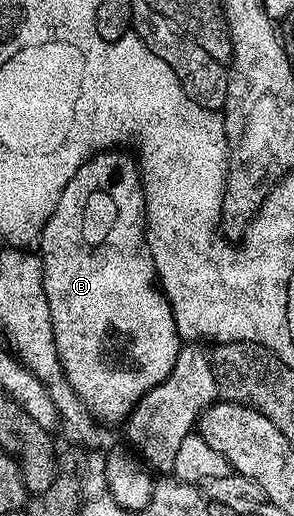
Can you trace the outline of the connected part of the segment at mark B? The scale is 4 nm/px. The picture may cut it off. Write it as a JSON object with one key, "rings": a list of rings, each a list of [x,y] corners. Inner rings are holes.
{"rings":[[[129,151],[96,153],[77,168],[71,183],[67,183],[67,187],[63,187],[63,195],[59,199],[51,219],[47,219],[39,242],[39,254],[45,272],[46,295],[50,301],[51,323],[54,324],[55,347],[58,348],[62,369],[70,381],[71,387],[77,393],[77,397],[82,400],[93,417],[101,423],[103,421],[124,422],[133,409],[140,404],[142,397],[168,378],[172,368],[175,367],[175,359],[183,344],[175,327],[175,315],[157,280],[157,268],[151,259],[151,251],[145,238],[145,192],[141,186],[141,166],[132,152],[125,152]]]}

